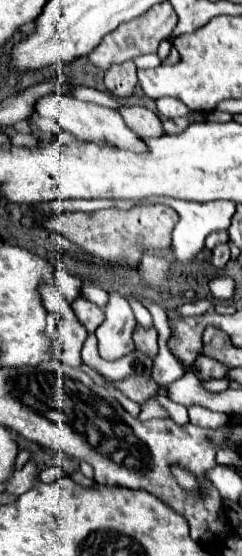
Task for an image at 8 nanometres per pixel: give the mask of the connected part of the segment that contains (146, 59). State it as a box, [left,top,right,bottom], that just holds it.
[134,53,160,69]

